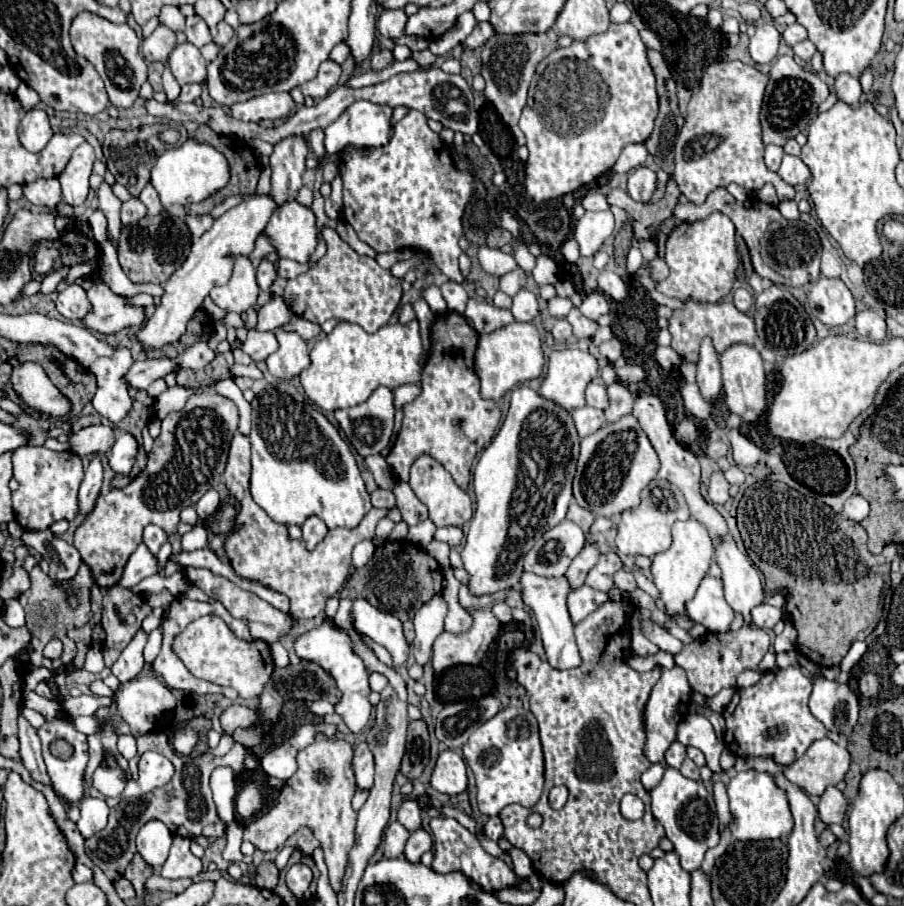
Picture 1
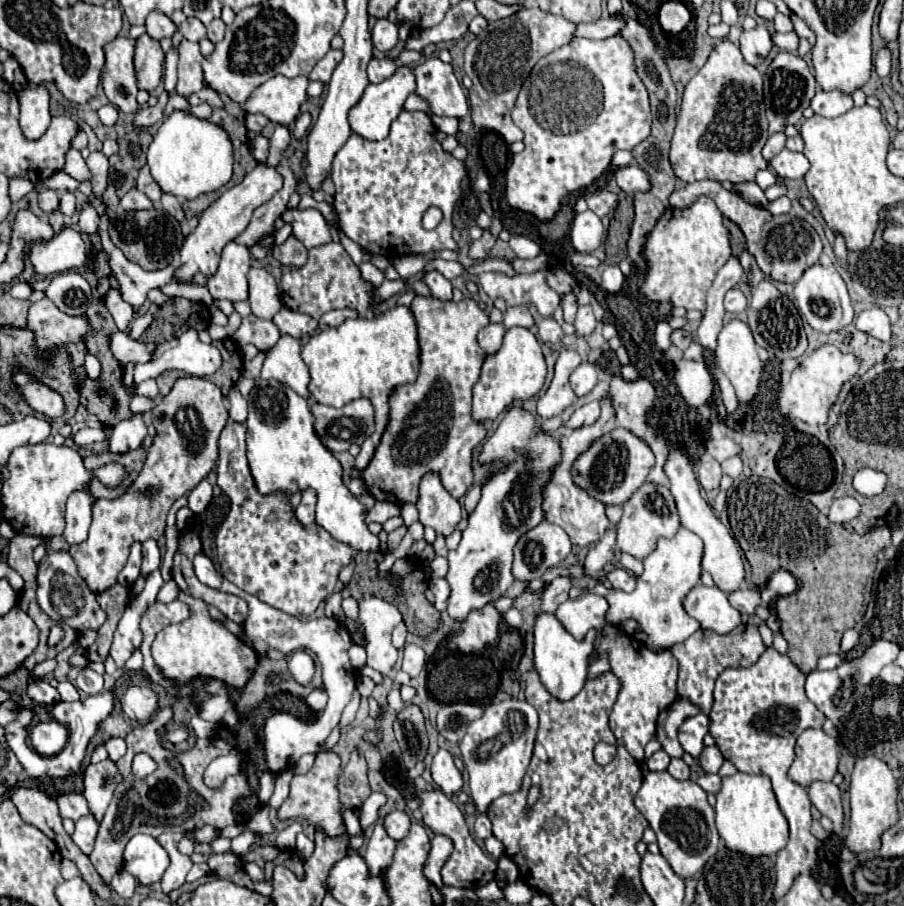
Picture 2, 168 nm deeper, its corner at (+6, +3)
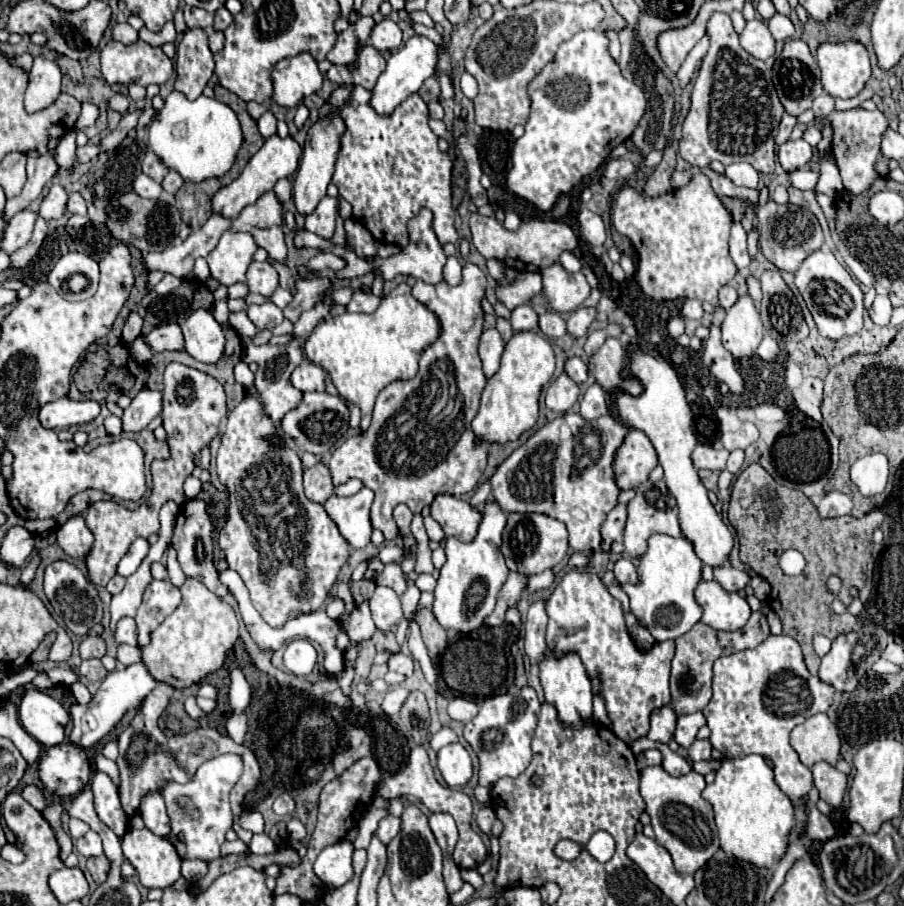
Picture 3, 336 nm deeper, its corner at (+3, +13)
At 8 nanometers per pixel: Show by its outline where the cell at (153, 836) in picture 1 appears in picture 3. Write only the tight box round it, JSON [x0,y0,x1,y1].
[122,828,182,888]

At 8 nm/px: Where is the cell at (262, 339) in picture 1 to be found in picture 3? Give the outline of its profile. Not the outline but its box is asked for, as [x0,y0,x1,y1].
[248,300,284,330]

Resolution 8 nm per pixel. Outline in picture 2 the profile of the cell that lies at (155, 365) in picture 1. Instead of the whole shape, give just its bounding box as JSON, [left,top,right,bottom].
[133,328,221,384]

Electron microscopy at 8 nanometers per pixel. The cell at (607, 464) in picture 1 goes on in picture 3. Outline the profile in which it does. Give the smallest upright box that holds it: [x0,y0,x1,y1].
[614,428,658,490]

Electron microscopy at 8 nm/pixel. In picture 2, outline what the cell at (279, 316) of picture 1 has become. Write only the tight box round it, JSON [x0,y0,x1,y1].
[247,266,281,320]

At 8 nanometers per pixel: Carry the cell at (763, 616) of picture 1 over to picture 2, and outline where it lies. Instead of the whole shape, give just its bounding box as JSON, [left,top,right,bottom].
[729,588,761,614]

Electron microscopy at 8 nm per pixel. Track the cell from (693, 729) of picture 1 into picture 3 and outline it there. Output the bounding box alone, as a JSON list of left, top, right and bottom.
[674,712,706,748]

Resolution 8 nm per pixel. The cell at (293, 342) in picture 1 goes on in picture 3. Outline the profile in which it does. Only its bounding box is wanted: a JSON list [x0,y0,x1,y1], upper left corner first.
[290,364,324,392]

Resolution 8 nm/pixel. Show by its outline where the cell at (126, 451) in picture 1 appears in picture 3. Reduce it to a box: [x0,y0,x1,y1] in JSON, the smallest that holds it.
[122,390,162,432]

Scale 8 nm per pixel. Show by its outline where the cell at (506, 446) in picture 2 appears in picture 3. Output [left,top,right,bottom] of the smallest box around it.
[432,500,510,634]

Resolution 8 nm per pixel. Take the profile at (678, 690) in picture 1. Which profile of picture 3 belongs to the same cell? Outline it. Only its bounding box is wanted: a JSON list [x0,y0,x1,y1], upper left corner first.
[546,570,674,744]

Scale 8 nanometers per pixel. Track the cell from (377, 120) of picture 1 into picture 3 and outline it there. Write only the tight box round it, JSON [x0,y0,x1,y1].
[370,36,438,116]

